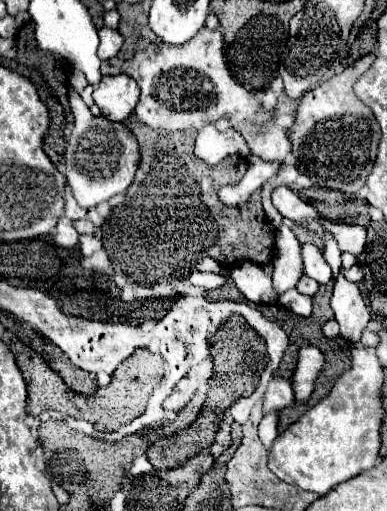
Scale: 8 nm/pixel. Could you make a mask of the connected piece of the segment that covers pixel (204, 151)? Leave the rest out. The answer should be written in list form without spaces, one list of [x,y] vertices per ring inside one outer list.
[[[208,124],[206,128],[202,128],[196,136],[196,148],[194,154],[204,160],[206,164],[214,166],[222,160],[226,160],[228,156],[248,156],[250,148],[246,144],[246,140],[240,134],[222,134],[214,128],[214,124]]]

